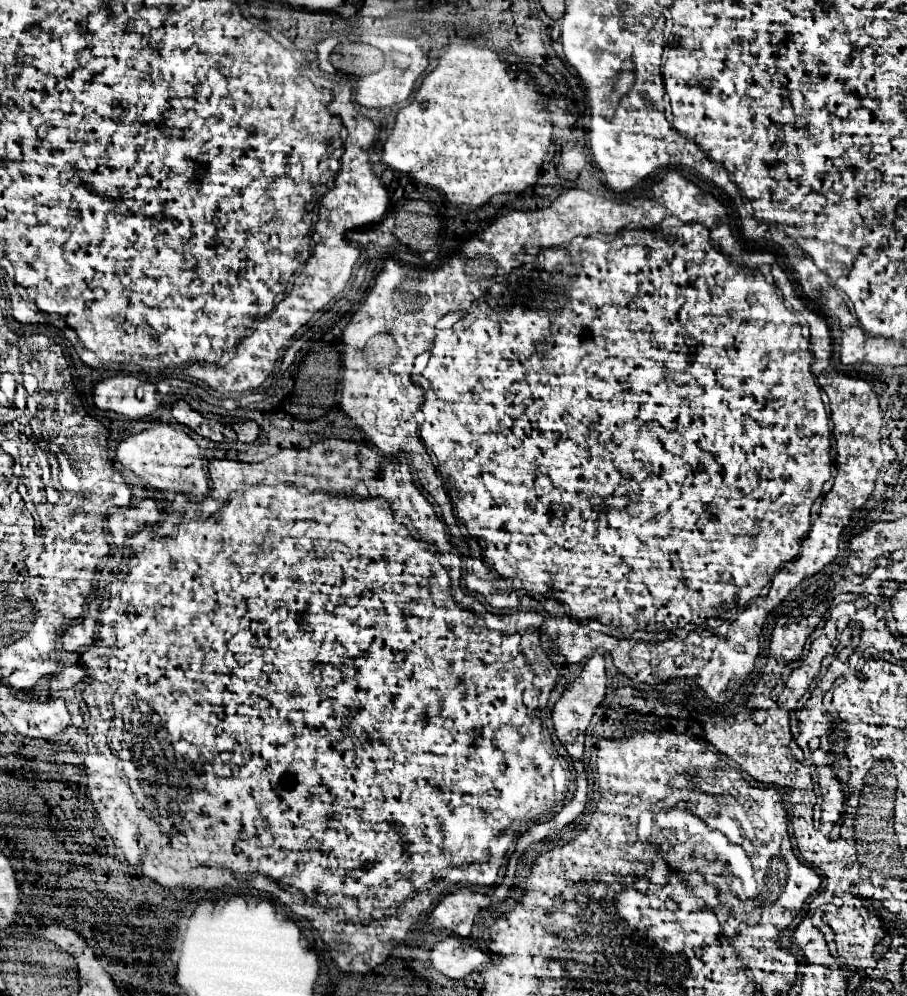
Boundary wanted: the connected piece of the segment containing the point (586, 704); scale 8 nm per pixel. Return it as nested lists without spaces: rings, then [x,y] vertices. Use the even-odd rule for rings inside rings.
[[[595,652],[593,658],[589,658],[589,662],[585,664],[583,672],[573,680],[573,684],[563,692],[563,696],[553,706],[553,714],[551,714],[553,726],[563,744],[575,744],[575,742],[585,740],[585,728],[589,726],[595,708],[601,704],[601,700],[605,696],[605,688],[607,688],[605,658],[599,652]],[[567,706],[571,706],[571,708],[567,708]]]

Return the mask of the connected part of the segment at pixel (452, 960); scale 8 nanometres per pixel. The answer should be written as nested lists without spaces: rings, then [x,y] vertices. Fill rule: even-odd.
[[[445,938],[429,952],[431,966],[451,980],[461,980],[471,974],[477,966],[489,962],[491,956],[479,948],[467,946],[461,940]]]

